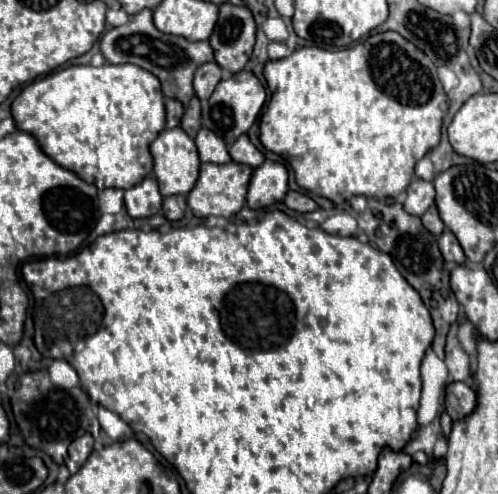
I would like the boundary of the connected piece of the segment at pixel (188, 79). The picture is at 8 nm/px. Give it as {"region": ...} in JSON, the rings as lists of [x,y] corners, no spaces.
{"region":[[[142,10],[130,16],[124,26],[110,28],[100,40],[100,52],[110,64],[134,64],[152,72],[162,84],[164,98],[176,98],[184,106],[188,106],[190,98],[194,96],[194,72],[198,66],[214,60],[214,50],[208,42],[188,42],[184,38],[158,32],[152,24],[152,10]]]}

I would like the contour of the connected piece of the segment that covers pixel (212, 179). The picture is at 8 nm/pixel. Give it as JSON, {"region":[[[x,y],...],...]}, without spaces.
{"region":[[[228,162],[228,164],[202,164],[200,166],[200,176],[198,176],[194,188],[190,190],[190,194],[186,196],[188,208],[198,218],[208,218],[208,216],[230,218],[230,216],[238,214],[240,208],[246,202],[246,190],[248,190],[250,176],[252,176],[252,168],[244,166],[244,164],[236,164],[236,162]]]}

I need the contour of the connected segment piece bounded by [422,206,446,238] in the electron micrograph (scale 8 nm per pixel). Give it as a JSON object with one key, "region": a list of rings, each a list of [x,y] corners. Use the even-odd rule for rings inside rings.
{"region":[[[430,206],[428,210],[426,210],[426,214],[422,216],[422,224],[426,226],[426,230],[430,230],[430,234],[434,234],[436,238],[444,232],[444,222],[442,222],[442,218],[440,218],[440,214],[438,214],[438,210],[436,210],[436,206]]]}

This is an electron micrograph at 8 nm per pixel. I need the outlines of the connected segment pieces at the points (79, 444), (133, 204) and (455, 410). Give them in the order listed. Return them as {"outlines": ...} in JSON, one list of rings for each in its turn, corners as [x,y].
{"outlines":[[[[84,434],[84,436],[76,438],[70,444],[70,448],[68,448],[68,462],[66,462],[70,474],[76,474],[80,470],[80,466],[86,462],[86,458],[92,452],[92,446],[94,446],[94,438],[90,434]]],[[[148,176],[138,186],[128,188],[124,192],[124,204],[132,218],[150,218],[158,214],[162,208],[162,196],[156,178]]],[[[452,382],[446,386],[446,412],[448,416],[458,422],[470,416],[478,406],[476,392],[464,382]]]]}

